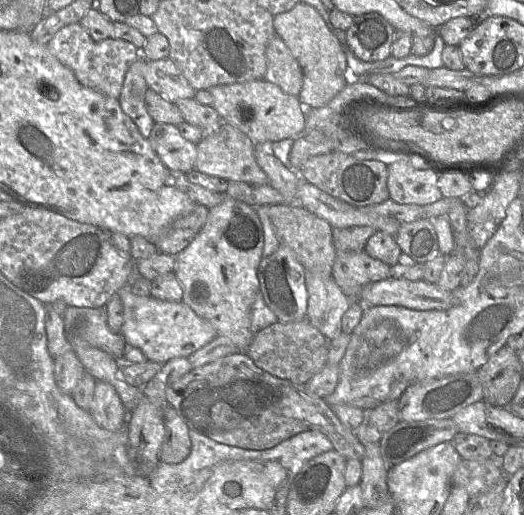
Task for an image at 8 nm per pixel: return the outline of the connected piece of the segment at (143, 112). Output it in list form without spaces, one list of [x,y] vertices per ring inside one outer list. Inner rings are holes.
[[[141,56],[131,65],[118,98],[122,111],[132,119],[145,138],[149,138],[155,124],[145,104],[145,94],[149,89],[145,78],[147,61]]]

